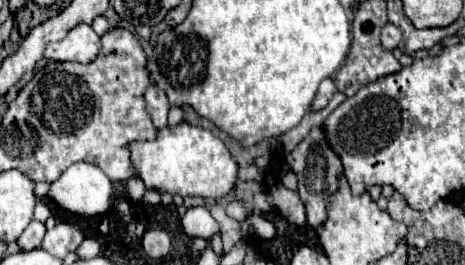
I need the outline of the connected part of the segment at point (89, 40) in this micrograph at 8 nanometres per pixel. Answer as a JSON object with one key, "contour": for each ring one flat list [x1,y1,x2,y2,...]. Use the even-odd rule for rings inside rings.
{"contour":[[81,23,73,27,65,39,57,43,49,43,45,49,45,57,51,61,77,61,91,63,101,49,101,37,93,31,91,25]]}

